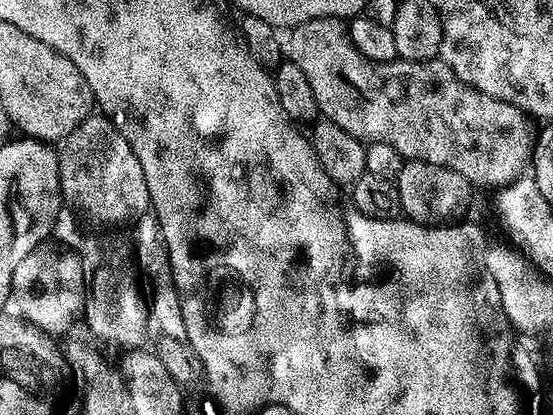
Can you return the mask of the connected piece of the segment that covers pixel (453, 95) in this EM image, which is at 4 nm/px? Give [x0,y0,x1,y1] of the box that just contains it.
[288,19,535,189]

